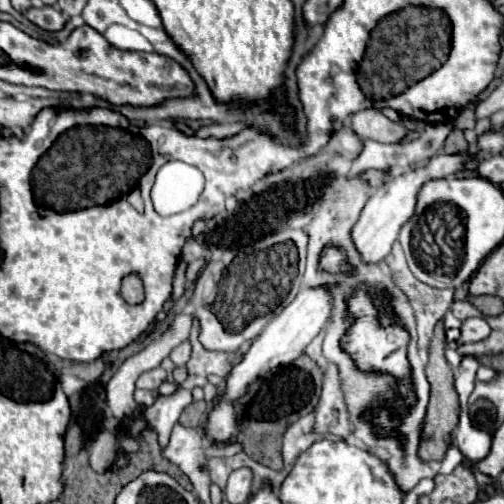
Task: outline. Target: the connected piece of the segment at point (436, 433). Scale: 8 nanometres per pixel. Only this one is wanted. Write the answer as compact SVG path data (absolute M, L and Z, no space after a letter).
M439 322L435 326L435 334L429 344L429 364L425 368L425 374L431 384L431 398L429 398L427 414L423 420L419 456L423 460L443 460L445 450L449 446L449 434L455 430L457 420L459 420L459 400L457 400L457 392L453 386L453 370L449 368L449 364L445 360L445 326L443 326L443 322Z

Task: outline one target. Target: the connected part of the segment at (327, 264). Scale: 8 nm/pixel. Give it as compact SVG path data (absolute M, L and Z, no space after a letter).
M327 248L321 256L321 268L329 272L337 272L345 266L345 256L337 248Z

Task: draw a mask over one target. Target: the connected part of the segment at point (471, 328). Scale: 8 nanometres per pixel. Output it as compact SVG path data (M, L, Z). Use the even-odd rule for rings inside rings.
M469 318L461 324L461 342L479 342L489 336L491 328L483 318Z

